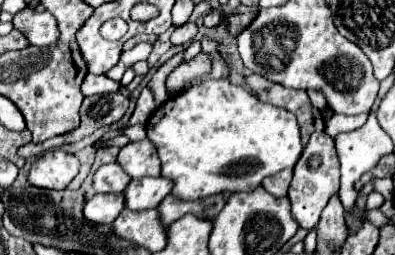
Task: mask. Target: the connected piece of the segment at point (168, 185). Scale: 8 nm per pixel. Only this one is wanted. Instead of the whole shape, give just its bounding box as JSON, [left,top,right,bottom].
[124,178,172,212]

